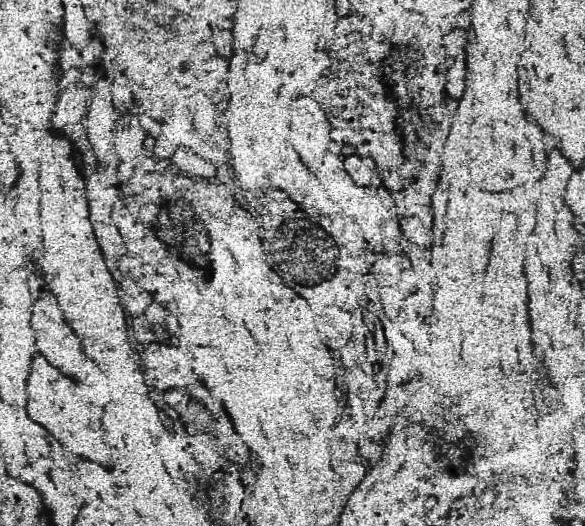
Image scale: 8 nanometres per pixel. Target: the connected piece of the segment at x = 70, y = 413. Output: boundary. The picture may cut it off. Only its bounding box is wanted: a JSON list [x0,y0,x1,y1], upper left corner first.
[27,356,109,466]

